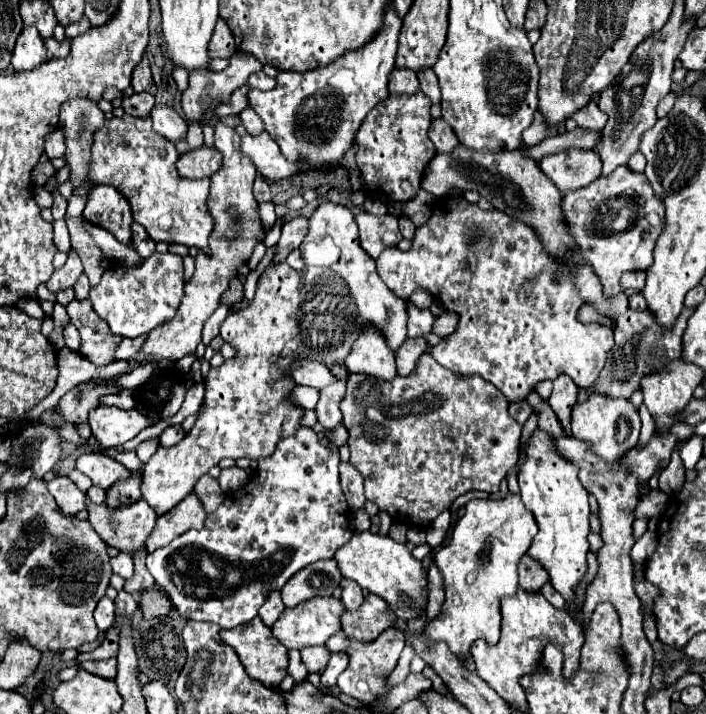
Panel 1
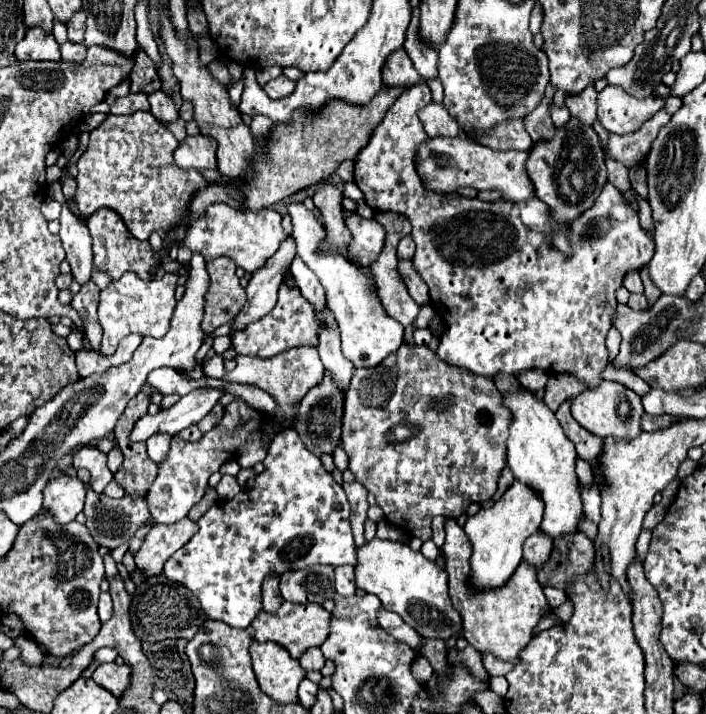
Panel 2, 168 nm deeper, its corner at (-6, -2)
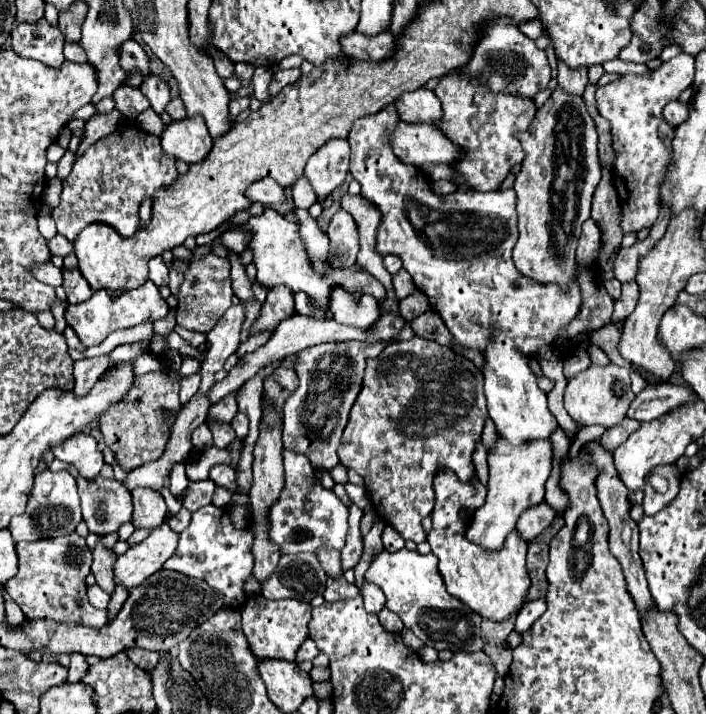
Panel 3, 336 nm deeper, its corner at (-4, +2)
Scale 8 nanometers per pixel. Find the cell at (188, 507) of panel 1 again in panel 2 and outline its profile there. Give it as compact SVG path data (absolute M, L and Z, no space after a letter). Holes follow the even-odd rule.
M189 517L171 525L155 523L135 555L137 567L141 567L147 573L147 577L161 573L165 559L169 559L179 547L183 547L195 531L197 523L191 521Z

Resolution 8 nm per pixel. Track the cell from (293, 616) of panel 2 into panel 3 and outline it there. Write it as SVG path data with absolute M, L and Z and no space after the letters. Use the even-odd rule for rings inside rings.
M249 597L239 613L243 619L245 639L251 645L251 653L255 655L257 661L263 661L263 659L295 661L295 653L297 653L299 645L307 639L307 623L311 619L309 603L301 603L297 599L263 601L263 599Z

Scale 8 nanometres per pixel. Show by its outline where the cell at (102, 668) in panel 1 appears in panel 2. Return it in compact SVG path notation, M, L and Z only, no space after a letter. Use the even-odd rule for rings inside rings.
M117 663L99 665L93 673L95 683L105 687L107 691L111 691L117 697L129 687L129 677L131 677L129 665L117 665Z

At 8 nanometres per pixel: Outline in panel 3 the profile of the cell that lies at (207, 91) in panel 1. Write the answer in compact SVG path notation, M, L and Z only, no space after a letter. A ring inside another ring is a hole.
M177 97L177 99L171 99L171 101L167 103L165 111L169 113L169 117L171 117L171 119L183 119L183 117L187 117L185 107L183 107L183 101L181 101L179 97Z

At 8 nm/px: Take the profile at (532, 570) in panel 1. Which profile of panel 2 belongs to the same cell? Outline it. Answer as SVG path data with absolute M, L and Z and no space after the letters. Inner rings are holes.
M539 531L525 541L523 561L533 565L533 567L541 567L541 563L545 563L545 559L549 559L549 551L553 551L553 543L549 541L547 535L543 535Z

